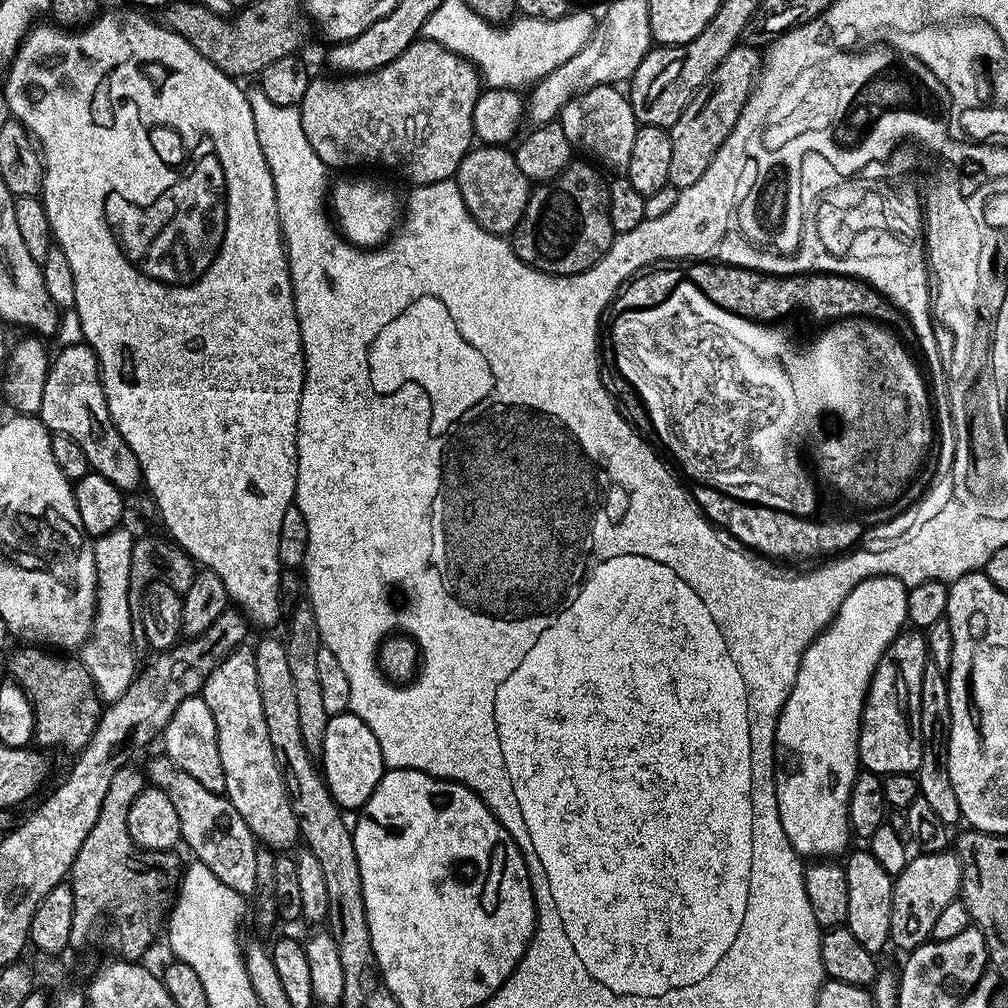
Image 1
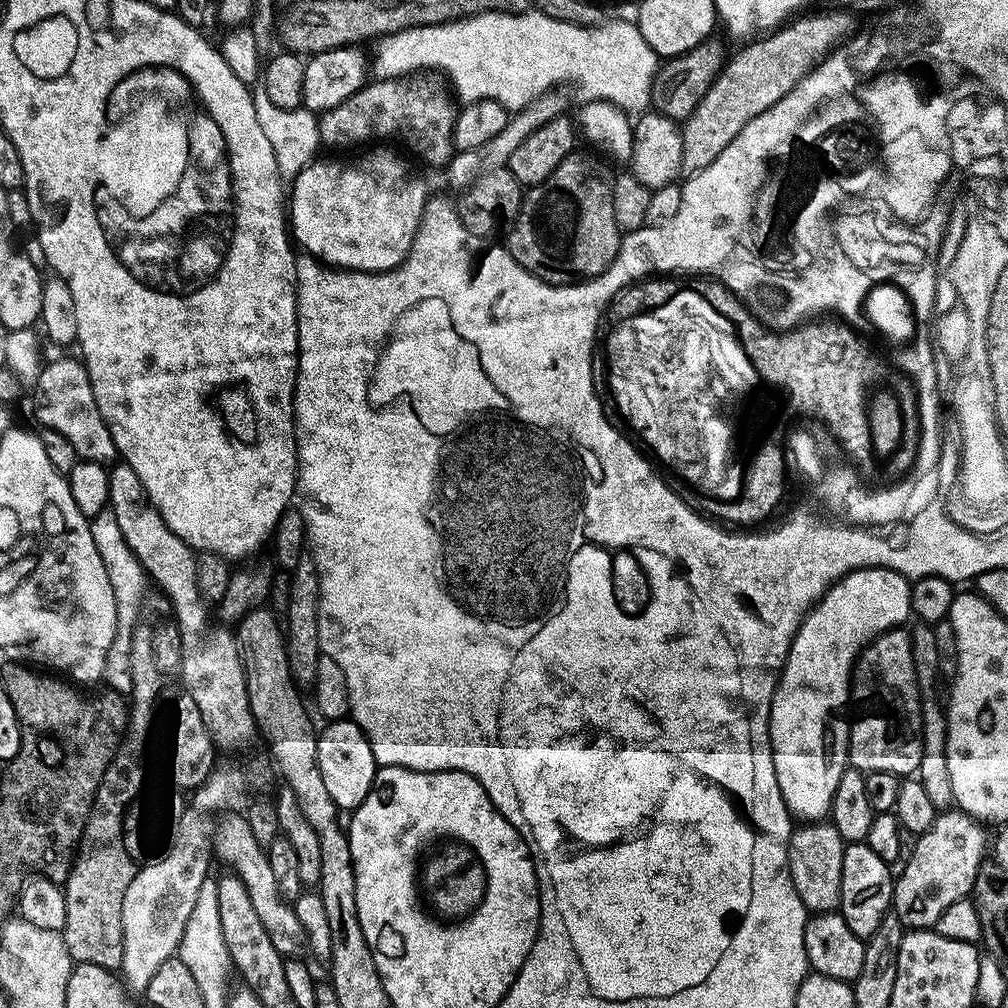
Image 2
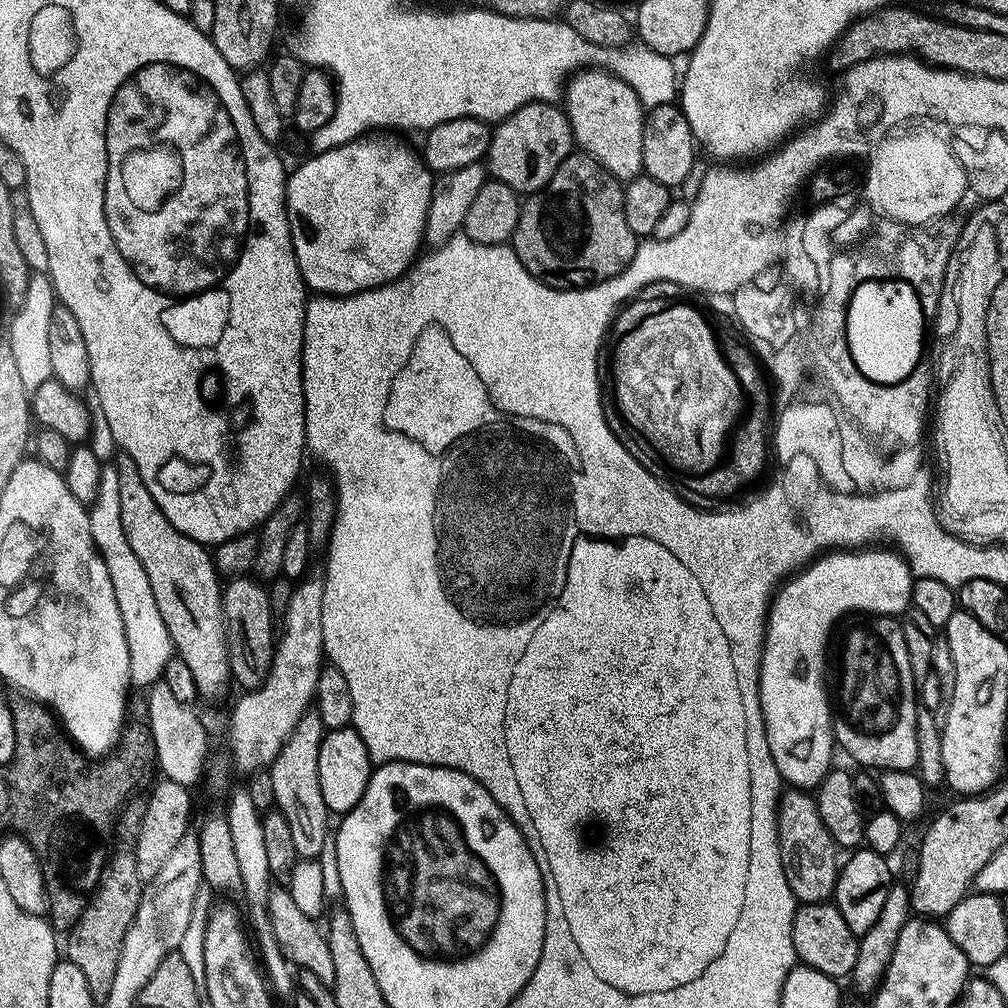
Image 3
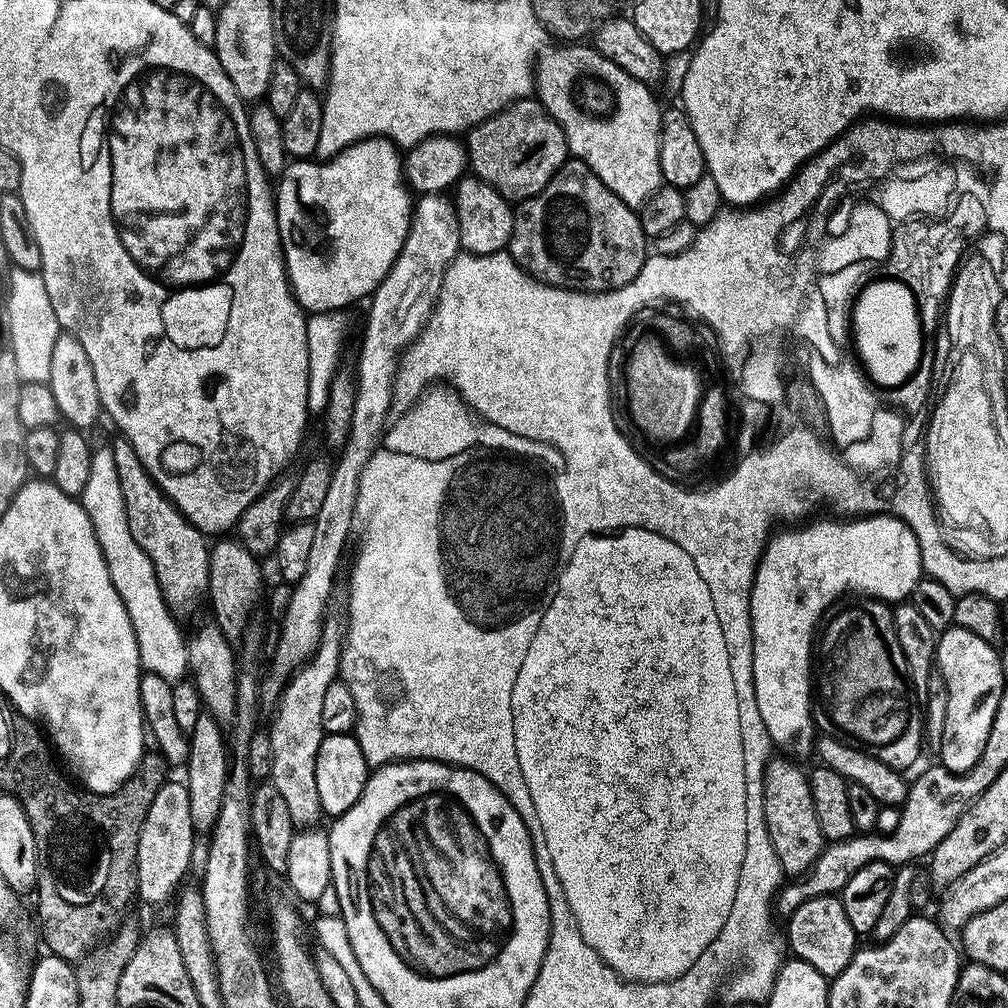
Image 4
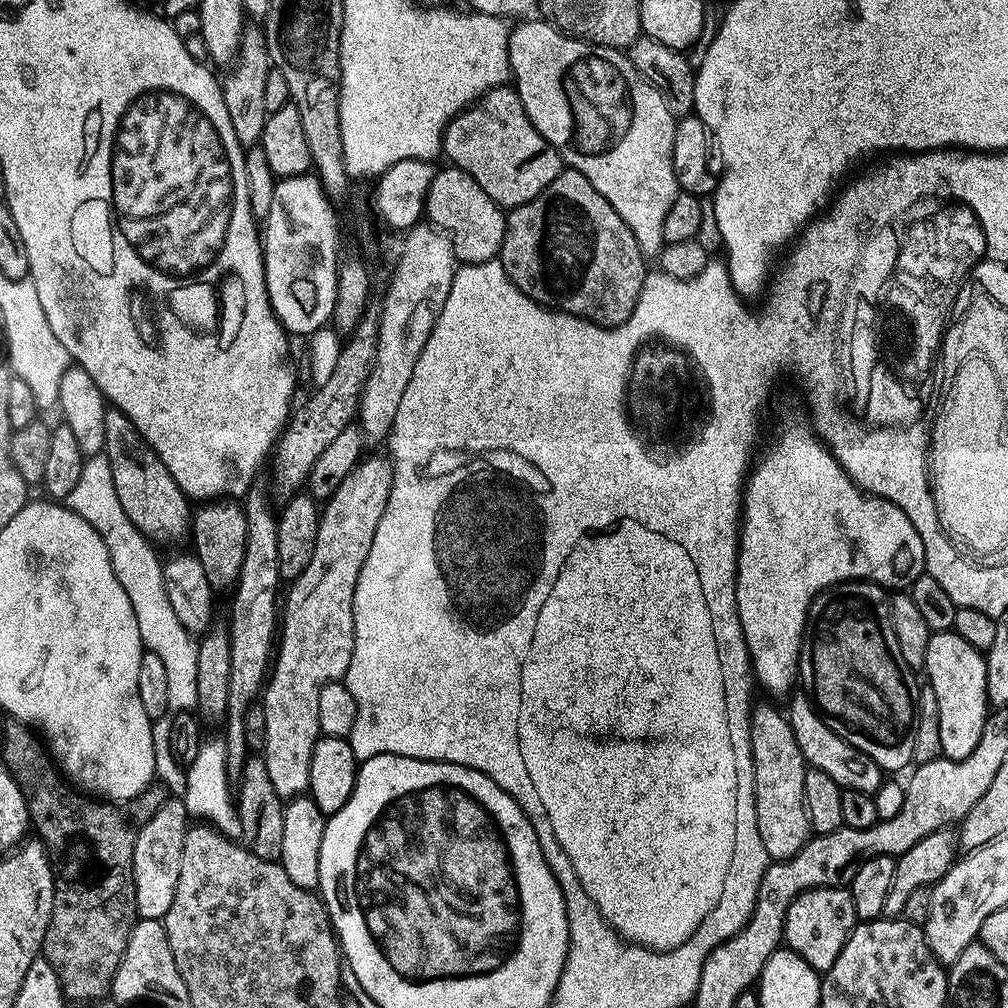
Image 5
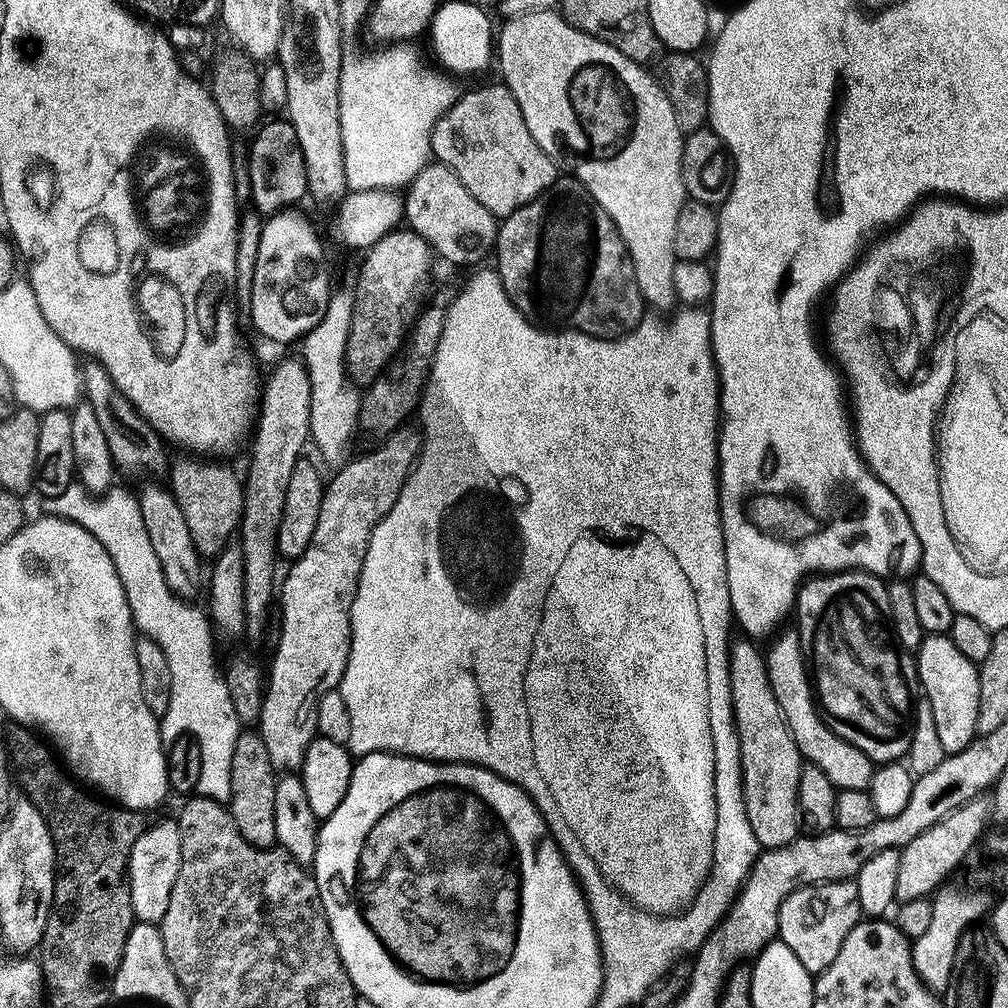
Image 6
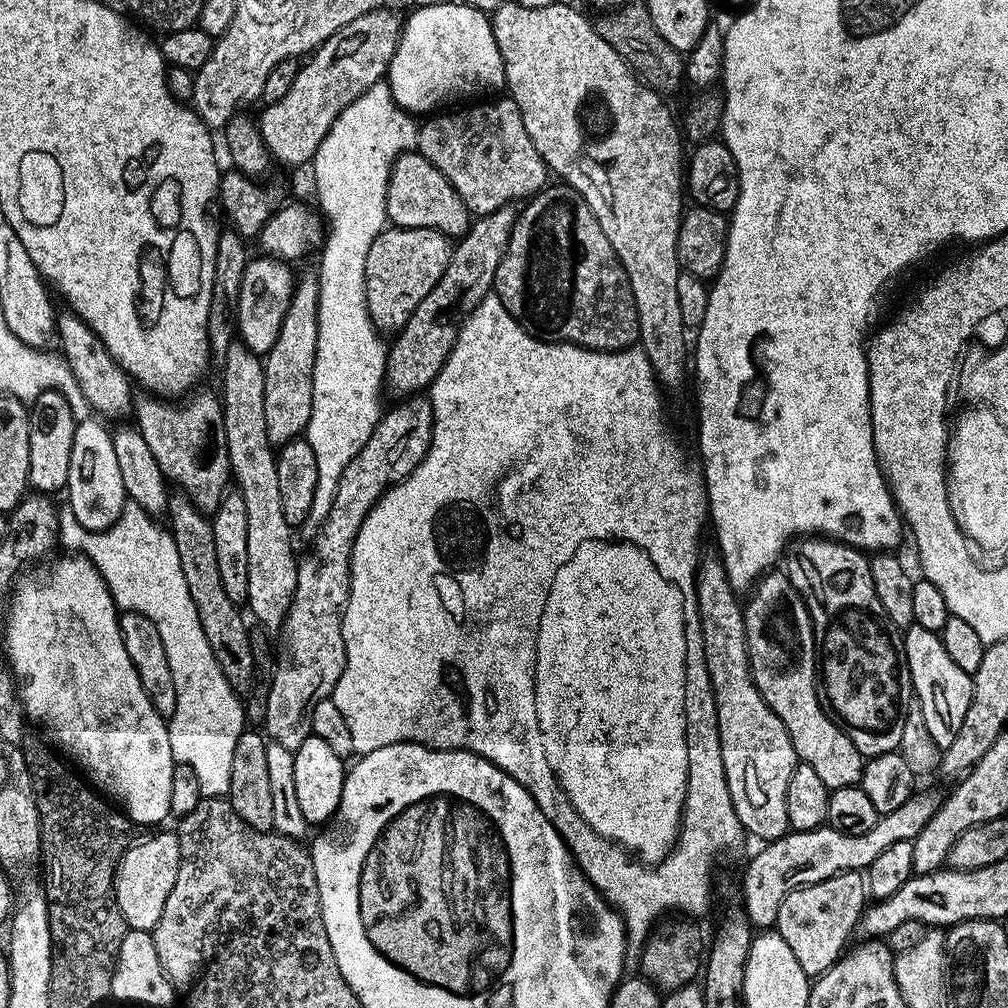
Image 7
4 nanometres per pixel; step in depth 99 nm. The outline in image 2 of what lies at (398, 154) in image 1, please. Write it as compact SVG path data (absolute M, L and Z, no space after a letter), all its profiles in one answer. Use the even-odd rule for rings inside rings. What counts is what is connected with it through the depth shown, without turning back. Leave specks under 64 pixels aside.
M380 78L375 82L377 84L372 84L373 82L365 83L363 88L360 88L356 91L354 95L351 96L349 100L346 102L342 102L338 105L334 110L330 110L329 112L323 113L319 117L318 120L318 136L321 141L325 140L328 144L333 144L336 148L344 148L347 144L356 144L359 140L376 140L372 142L392 142L388 140L404 140L404 144L409 148L410 151L413 152L414 155L417 156L420 160L425 160L428 164L433 164L437 170L443 169L445 165L447 165L448 161L452 159L454 155L454 145L452 142L452 131L454 130L454 126L456 125L456 113L458 111L457 105L454 103L453 97L449 95L447 91L444 92L436 92L432 96L432 92L427 88L424 84L411 84L411 79L408 78Z

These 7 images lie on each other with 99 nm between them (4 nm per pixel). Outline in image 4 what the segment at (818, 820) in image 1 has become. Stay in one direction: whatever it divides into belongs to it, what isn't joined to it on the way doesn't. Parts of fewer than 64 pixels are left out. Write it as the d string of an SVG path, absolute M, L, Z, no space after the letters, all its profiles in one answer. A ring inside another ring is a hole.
M865 514L859 518L840 518L837 524L832 520L803 524L789 527L792 528L789 532L777 531L764 545L764 553L760 556L750 589L752 677L756 683L758 710L762 714L769 741L775 747L777 744L781 753L792 758L811 757L814 752L814 637L821 623L820 615L828 607L831 609L843 592L860 592L856 594L885 602L907 601L914 586L922 579L924 570L918 538L899 515Z

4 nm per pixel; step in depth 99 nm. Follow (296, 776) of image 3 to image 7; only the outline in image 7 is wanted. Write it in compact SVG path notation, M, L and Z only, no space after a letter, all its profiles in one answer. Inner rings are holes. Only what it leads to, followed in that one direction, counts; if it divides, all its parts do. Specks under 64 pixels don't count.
M417 394L401 399L397 408L381 415L376 428L366 438L366 446L354 454L354 458L342 470L339 482L334 485L336 492L332 496L332 505L328 508L328 517L316 536L316 556L309 560L301 559L298 564L298 582L290 610L284 619L282 635L284 649L280 652L280 669L272 676L272 685L268 688L268 701L264 704L263 731L271 743L286 746L286 750L295 752L306 738L312 735L312 715L318 702L329 699L336 689L338 678L344 672L344 607L348 604L348 595L352 589L352 544L368 512L377 500L394 484L401 484L418 465L424 461L428 448L432 445L432 427L434 410L427 395Z

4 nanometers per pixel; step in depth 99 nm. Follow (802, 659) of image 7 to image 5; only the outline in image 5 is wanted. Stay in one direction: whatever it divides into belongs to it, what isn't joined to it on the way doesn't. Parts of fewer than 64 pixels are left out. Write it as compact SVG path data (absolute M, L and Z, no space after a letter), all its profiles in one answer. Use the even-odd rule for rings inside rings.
M804 696L794 697L789 702L788 708L786 707L786 715L788 725L794 730L798 750L802 750L804 755L805 764L830 774L830 778L834 778L834 782L838 782L838 786L842 789L875 794L880 785L885 783L886 773L878 766L878 762L874 762L874 758L862 754L862 750L850 746L850 742L834 734L834 730L830 730L825 717L817 711L809 697L808 700Z

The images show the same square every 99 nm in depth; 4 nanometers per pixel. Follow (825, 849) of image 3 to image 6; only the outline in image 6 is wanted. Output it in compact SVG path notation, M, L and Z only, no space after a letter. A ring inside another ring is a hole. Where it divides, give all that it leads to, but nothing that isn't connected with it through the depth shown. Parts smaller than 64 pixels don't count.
M748 638L733 639L728 649L728 665L730 666L730 694L732 695L732 716L736 720L736 733L738 734L738 742L740 743L740 777L744 779L744 813L750 822L750 830L754 830L754 838L758 841L761 849L777 848L778 846L786 846L791 840L796 839L801 831L800 823L800 807L796 805L798 802L798 778L800 777L800 769L802 767L802 757L798 746L794 746L794 738L790 734L790 730L786 726L786 718L782 714L782 710L778 706L778 698L774 698L774 690L770 690L770 678L766 670L766 662L764 661L765 653L755 648L753 641Z

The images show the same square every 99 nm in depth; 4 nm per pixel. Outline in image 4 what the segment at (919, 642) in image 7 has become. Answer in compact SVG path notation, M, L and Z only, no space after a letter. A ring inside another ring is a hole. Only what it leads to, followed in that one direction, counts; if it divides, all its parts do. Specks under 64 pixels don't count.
M950 627L939 633L936 641L935 671L946 678L946 730L942 730L942 746L938 753L939 763L952 772L969 772L982 758L982 750L986 746L986 738L990 738L990 726L994 722L994 714L998 710L998 702L1006 691L1006 673L1002 670L999 651L990 642L982 642L978 634L972 634L965 628Z

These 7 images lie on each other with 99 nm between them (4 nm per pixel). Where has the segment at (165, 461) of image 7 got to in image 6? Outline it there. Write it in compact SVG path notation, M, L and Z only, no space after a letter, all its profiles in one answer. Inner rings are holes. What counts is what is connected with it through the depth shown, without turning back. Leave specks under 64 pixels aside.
M212 458L188 459L192 460L173 459L166 480L182 510L182 518L186 518L186 527L190 530L190 538L194 538L197 552L201 557L215 558L237 535L240 517L244 515L244 486L234 469L220 464L224 462Z

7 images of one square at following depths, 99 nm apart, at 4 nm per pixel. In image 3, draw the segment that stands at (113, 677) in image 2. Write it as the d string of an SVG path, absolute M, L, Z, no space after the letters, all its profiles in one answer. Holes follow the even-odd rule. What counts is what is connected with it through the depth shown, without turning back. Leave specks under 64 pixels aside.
M114 466L102 467L102 478L98 482L98 498L95 508L88 512L88 525L92 540L96 543L96 551L106 562L106 570L110 574L110 582L114 582L114 598L122 614L122 626L126 634L126 646L130 654L130 681L141 690L147 690L164 675L166 662L174 654L172 639L162 622L162 614L158 614L158 606L154 602L154 590L150 590L150 578L146 578L146 570L142 570L142 562L138 562L134 550L126 540L126 530L120 528L122 512L116 509L118 504L118 470Z

